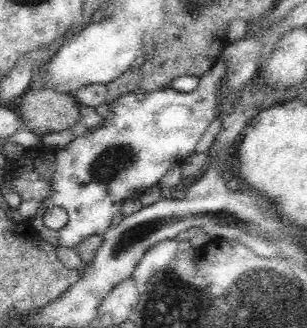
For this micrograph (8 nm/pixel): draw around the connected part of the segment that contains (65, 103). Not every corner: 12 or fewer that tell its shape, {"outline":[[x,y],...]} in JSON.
{"outline":[[35,87],[21,99],[22,127],[38,136],[79,122],[71,94]]}

